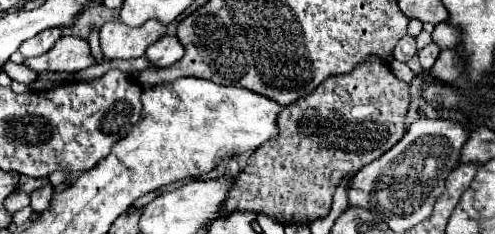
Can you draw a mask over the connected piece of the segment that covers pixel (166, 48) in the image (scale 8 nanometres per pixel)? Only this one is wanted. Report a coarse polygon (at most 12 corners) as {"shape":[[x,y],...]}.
{"shape":[[174,36],[148,46],[152,64],[166,68],[184,56],[184,46]]}

